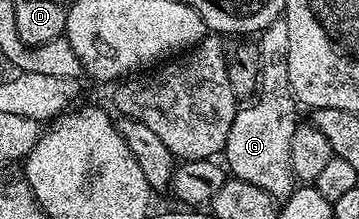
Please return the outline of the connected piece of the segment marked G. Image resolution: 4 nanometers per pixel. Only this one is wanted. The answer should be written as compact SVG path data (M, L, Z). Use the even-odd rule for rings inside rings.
M286 19L274 20L268 28L263 29L257 40L257 59L259 90L254 99L244 103L236 111L233 126L229 126L225 164L234 179L253 182L253 186L261 186L261 190L265 190L265 194L269 194L276 202L283 202L297 187L297 179L293 167L290 166L290 139L297 125L295 119L297 101L289 86L289 30Z

